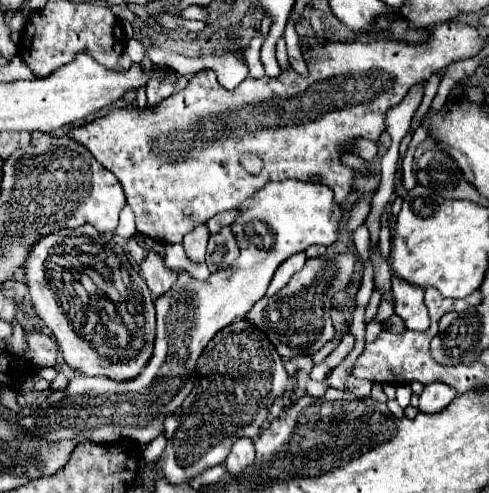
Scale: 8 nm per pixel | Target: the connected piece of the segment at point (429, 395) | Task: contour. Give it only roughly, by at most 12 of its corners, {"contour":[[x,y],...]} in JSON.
{"contour":[[429,383],[419,395],[421,413],[439,413],[457,391],[445,383]]}

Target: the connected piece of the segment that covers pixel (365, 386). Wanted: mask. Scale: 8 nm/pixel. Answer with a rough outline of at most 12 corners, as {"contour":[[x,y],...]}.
{"contour":[[349,377],[347,389],[359,397],[371,393],[373,381]]}

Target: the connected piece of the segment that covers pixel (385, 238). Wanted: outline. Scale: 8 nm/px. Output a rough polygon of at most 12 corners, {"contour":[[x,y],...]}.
{"contour":[[389,220],[381,227],[378,247],[385,259],[391,250]]}

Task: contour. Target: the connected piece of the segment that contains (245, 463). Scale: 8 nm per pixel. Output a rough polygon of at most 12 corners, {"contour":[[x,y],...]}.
{"contour":[[239,439],[225,459],[229,475],[239,477],[255,459],[253,441]]}

